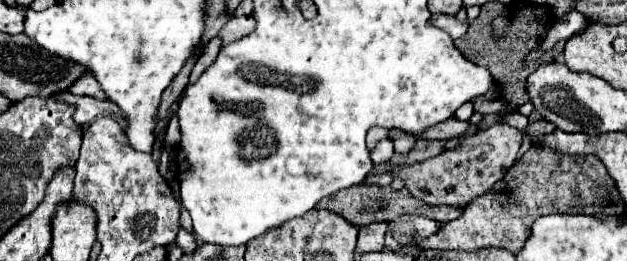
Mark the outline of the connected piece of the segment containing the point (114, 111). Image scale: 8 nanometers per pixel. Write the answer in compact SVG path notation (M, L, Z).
M69 91L57 93L57 95L53 95L53 99L63 99L65 103L75 105L77 111L75 111L73 119L77 123L81 123L83 127L87 127L89 123L93 123L101 115L121 115L121 117L125 117L125 113L111 101L97 101L93 97L77 97L77 95L71 95Z

